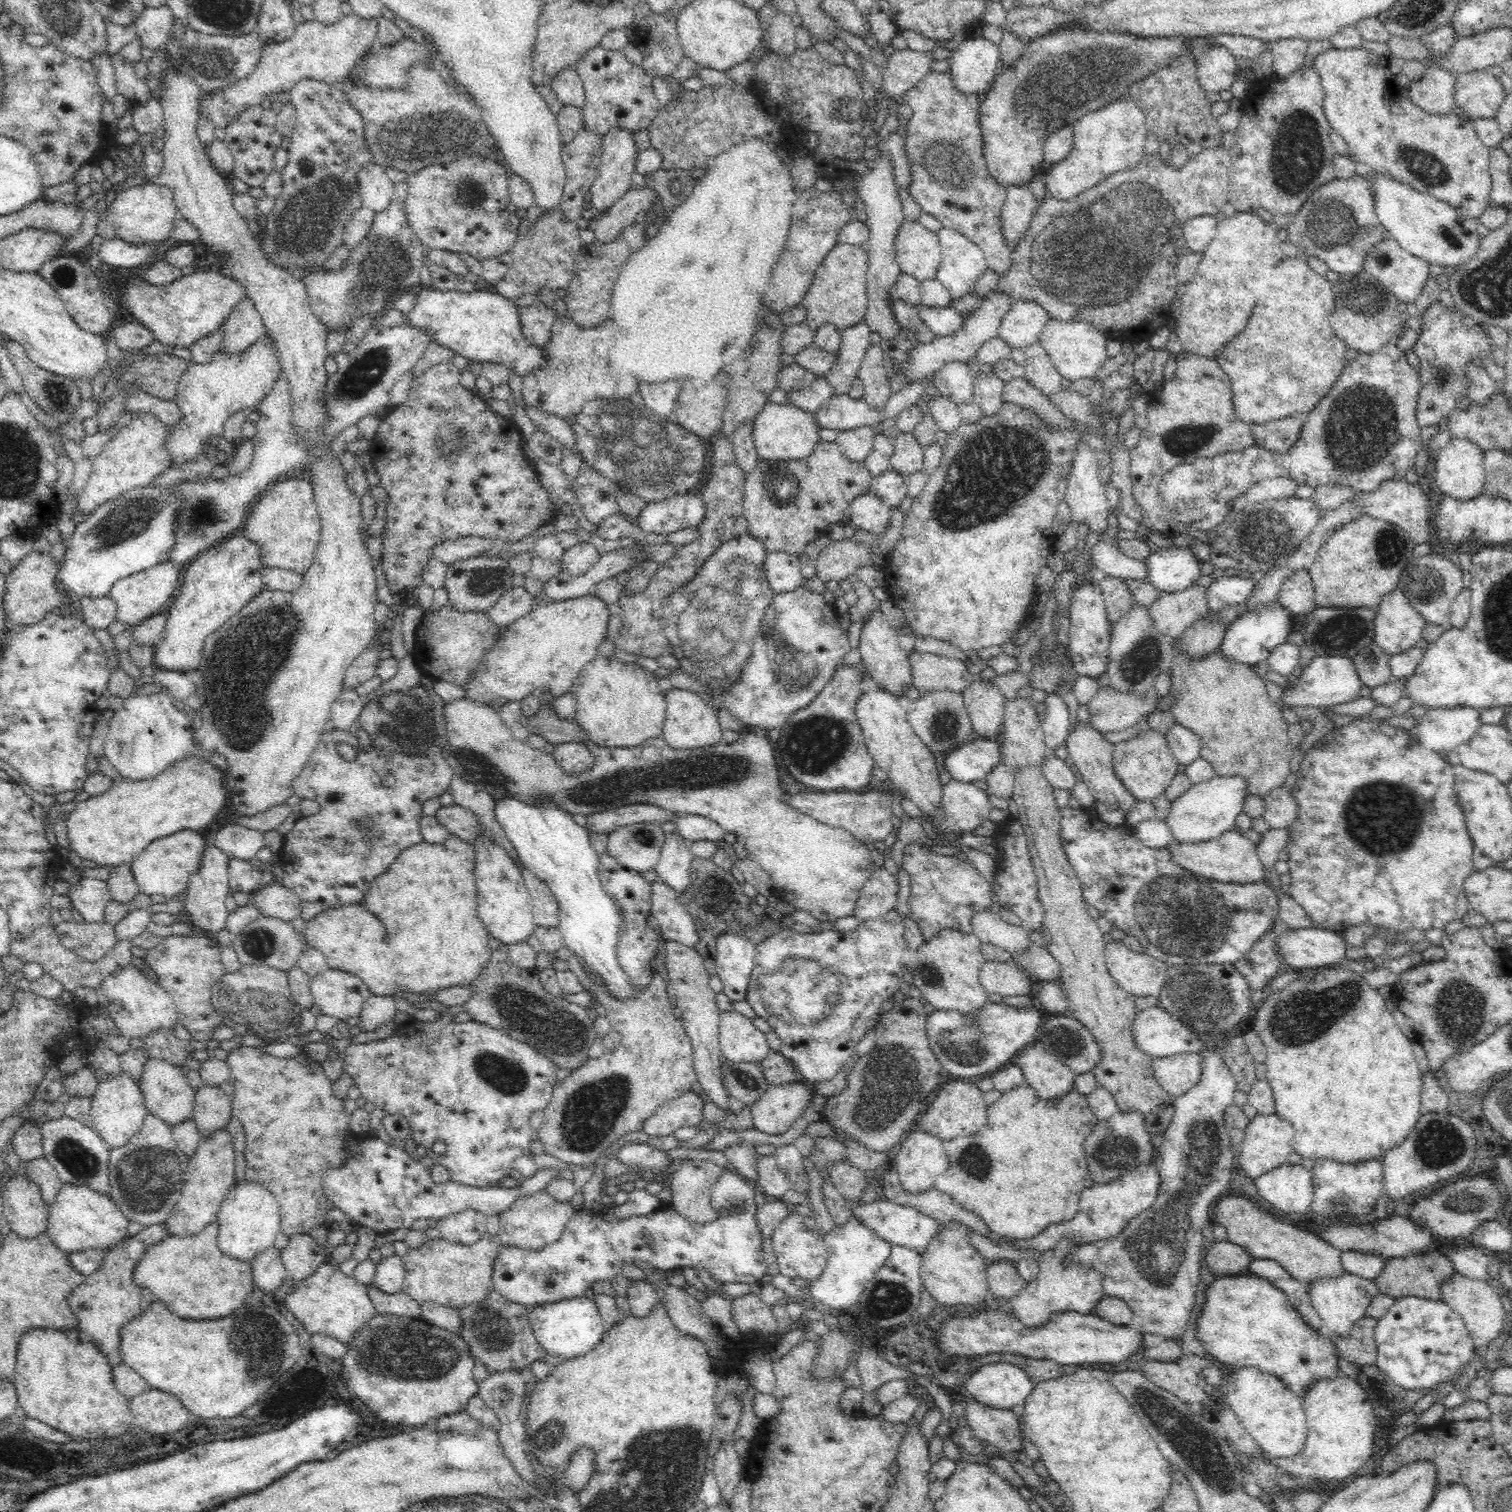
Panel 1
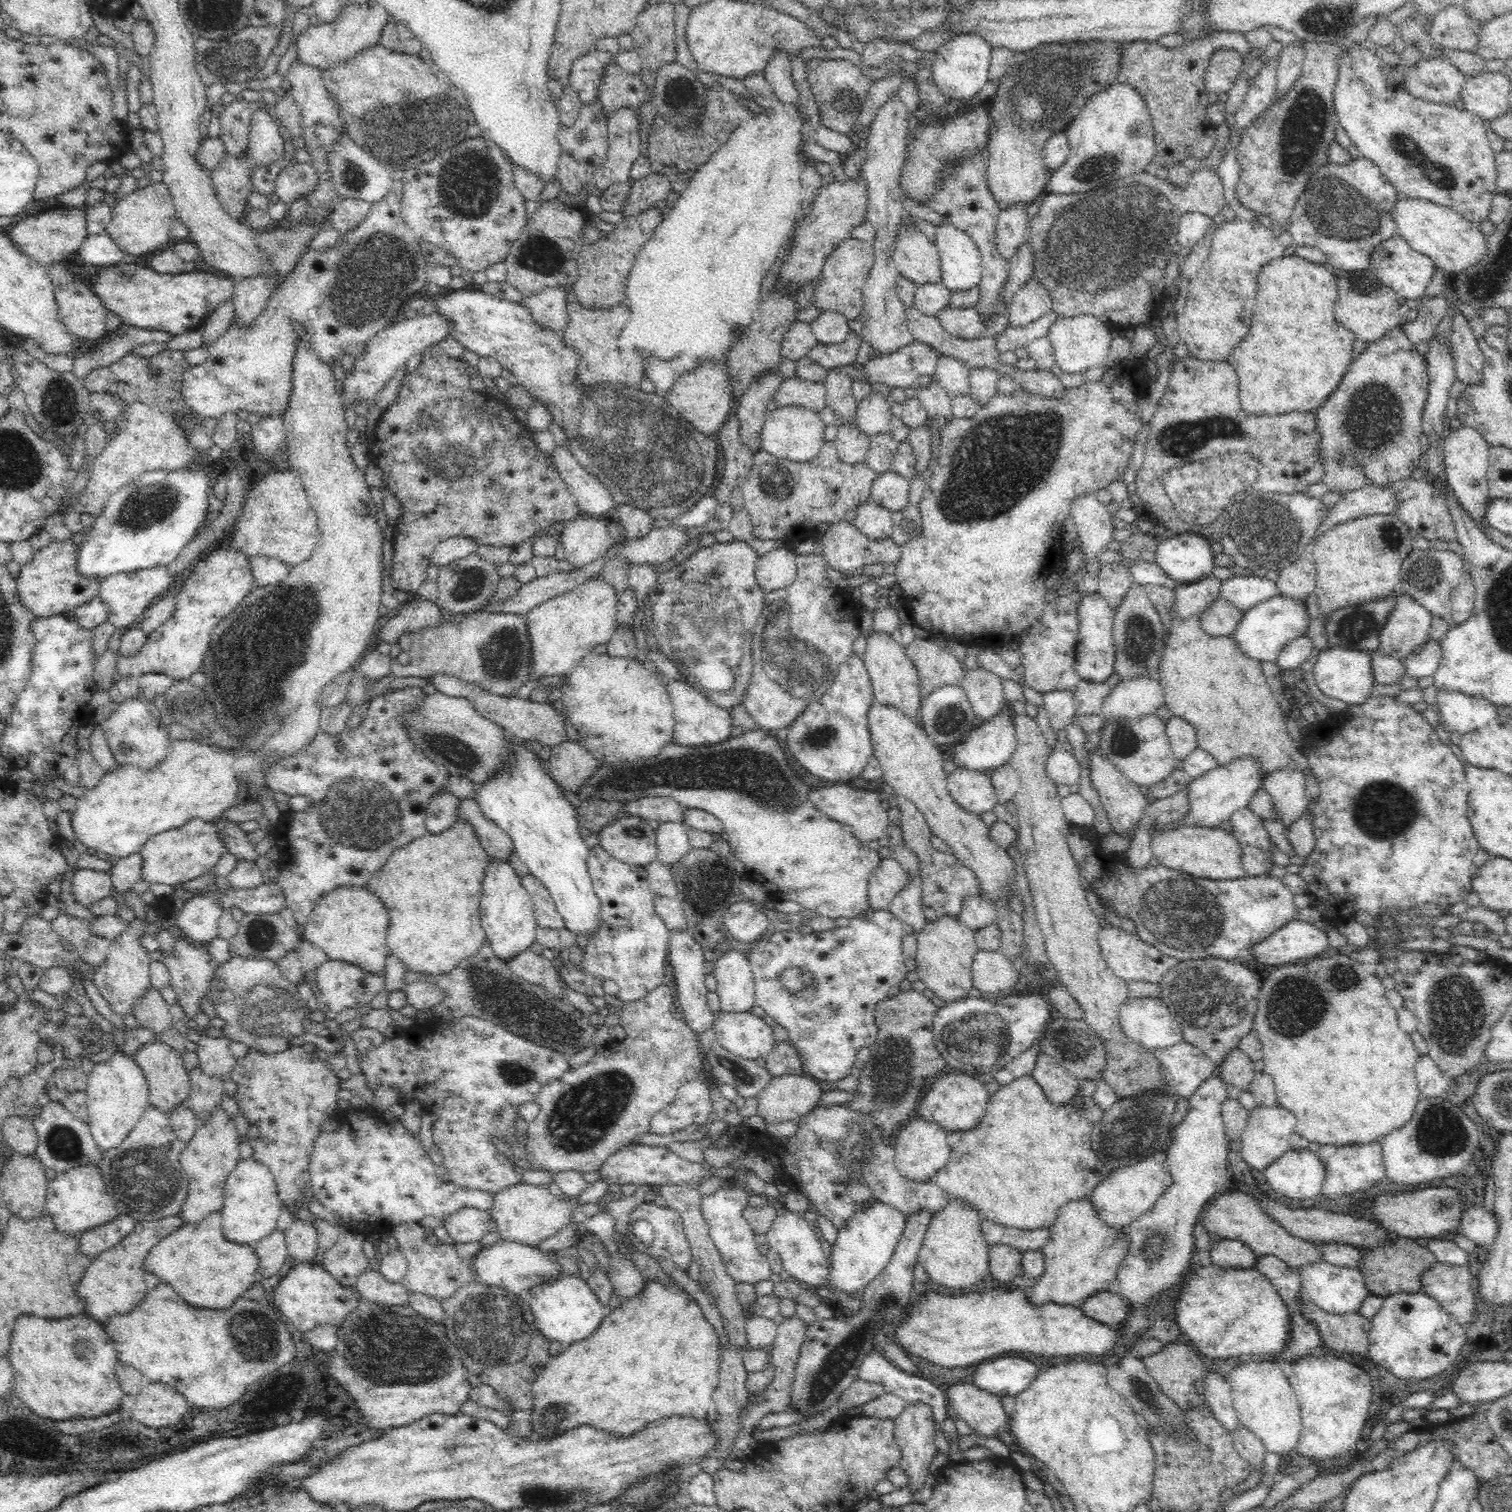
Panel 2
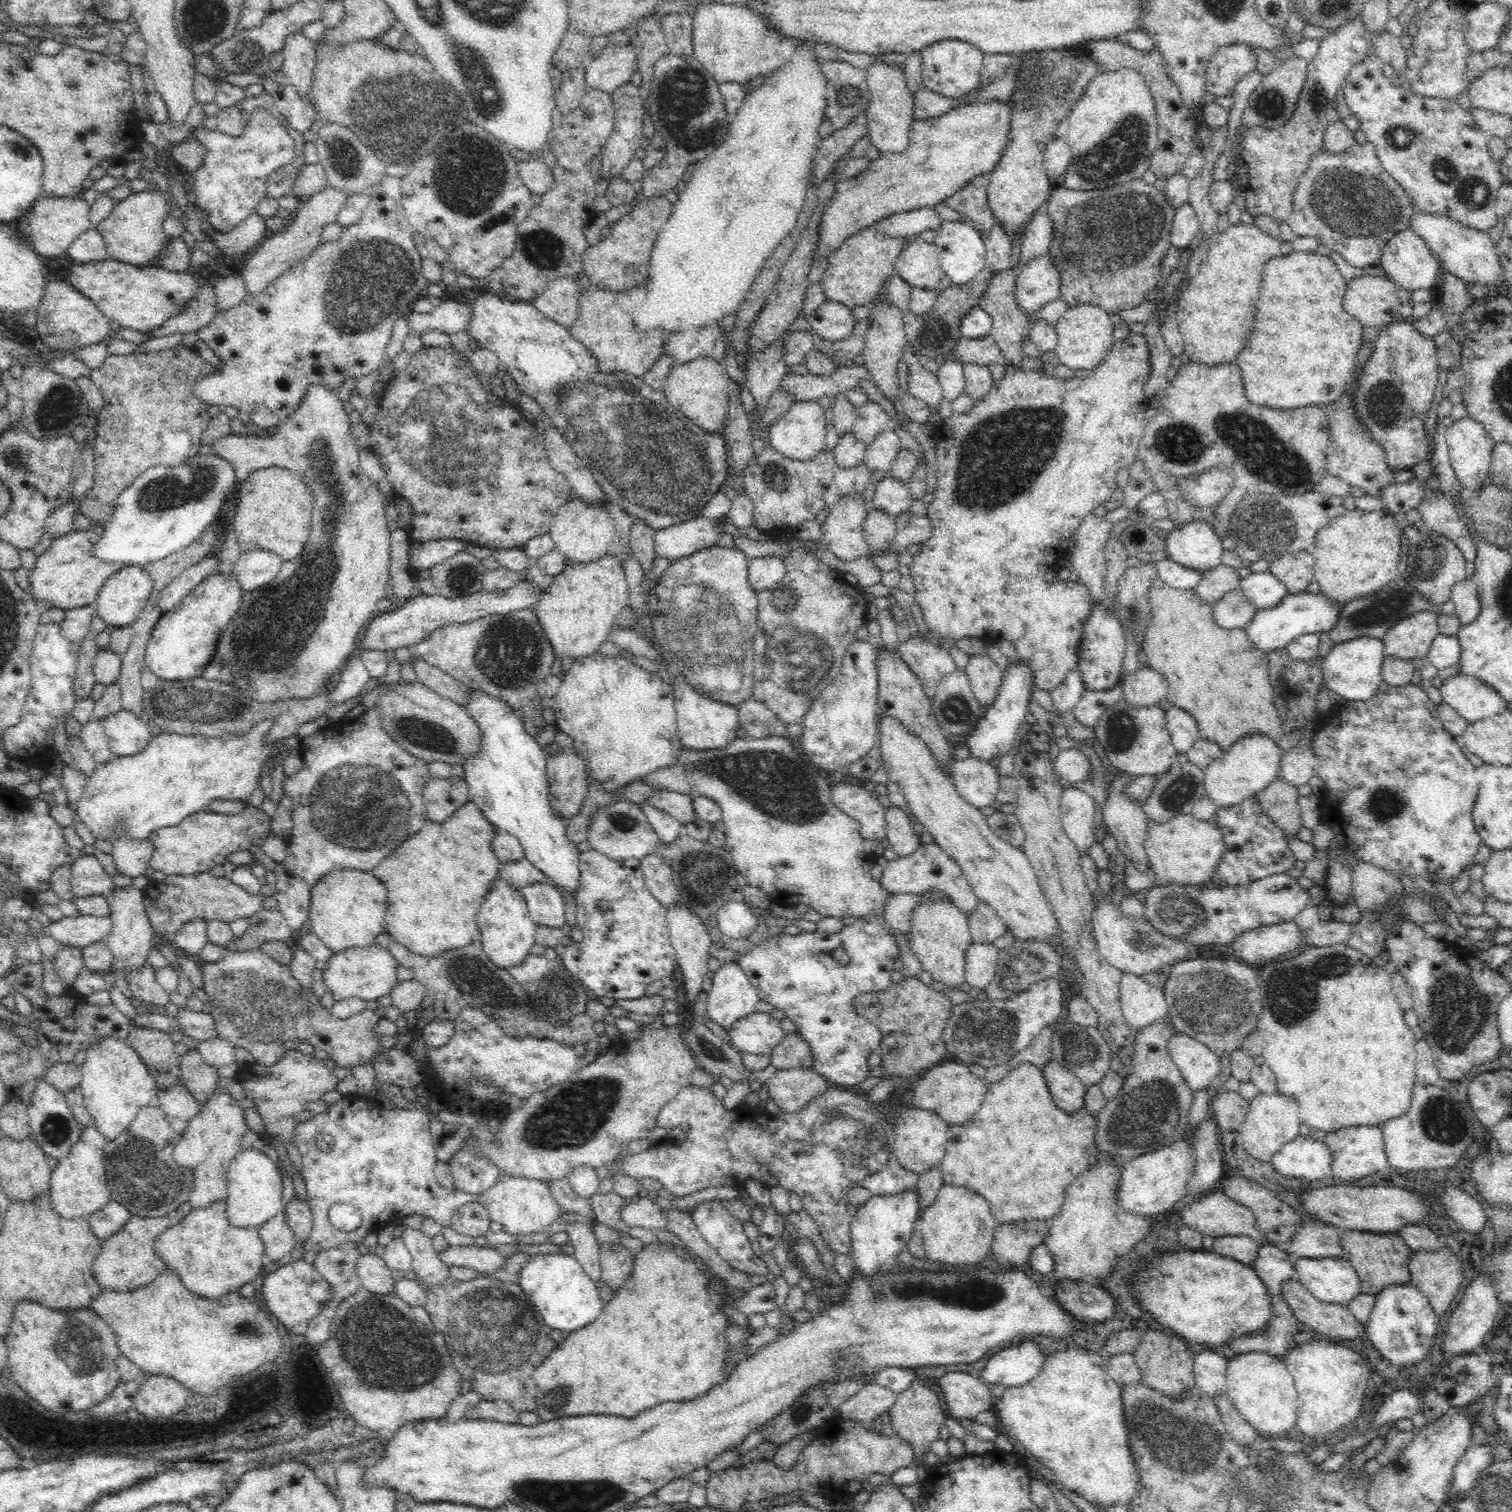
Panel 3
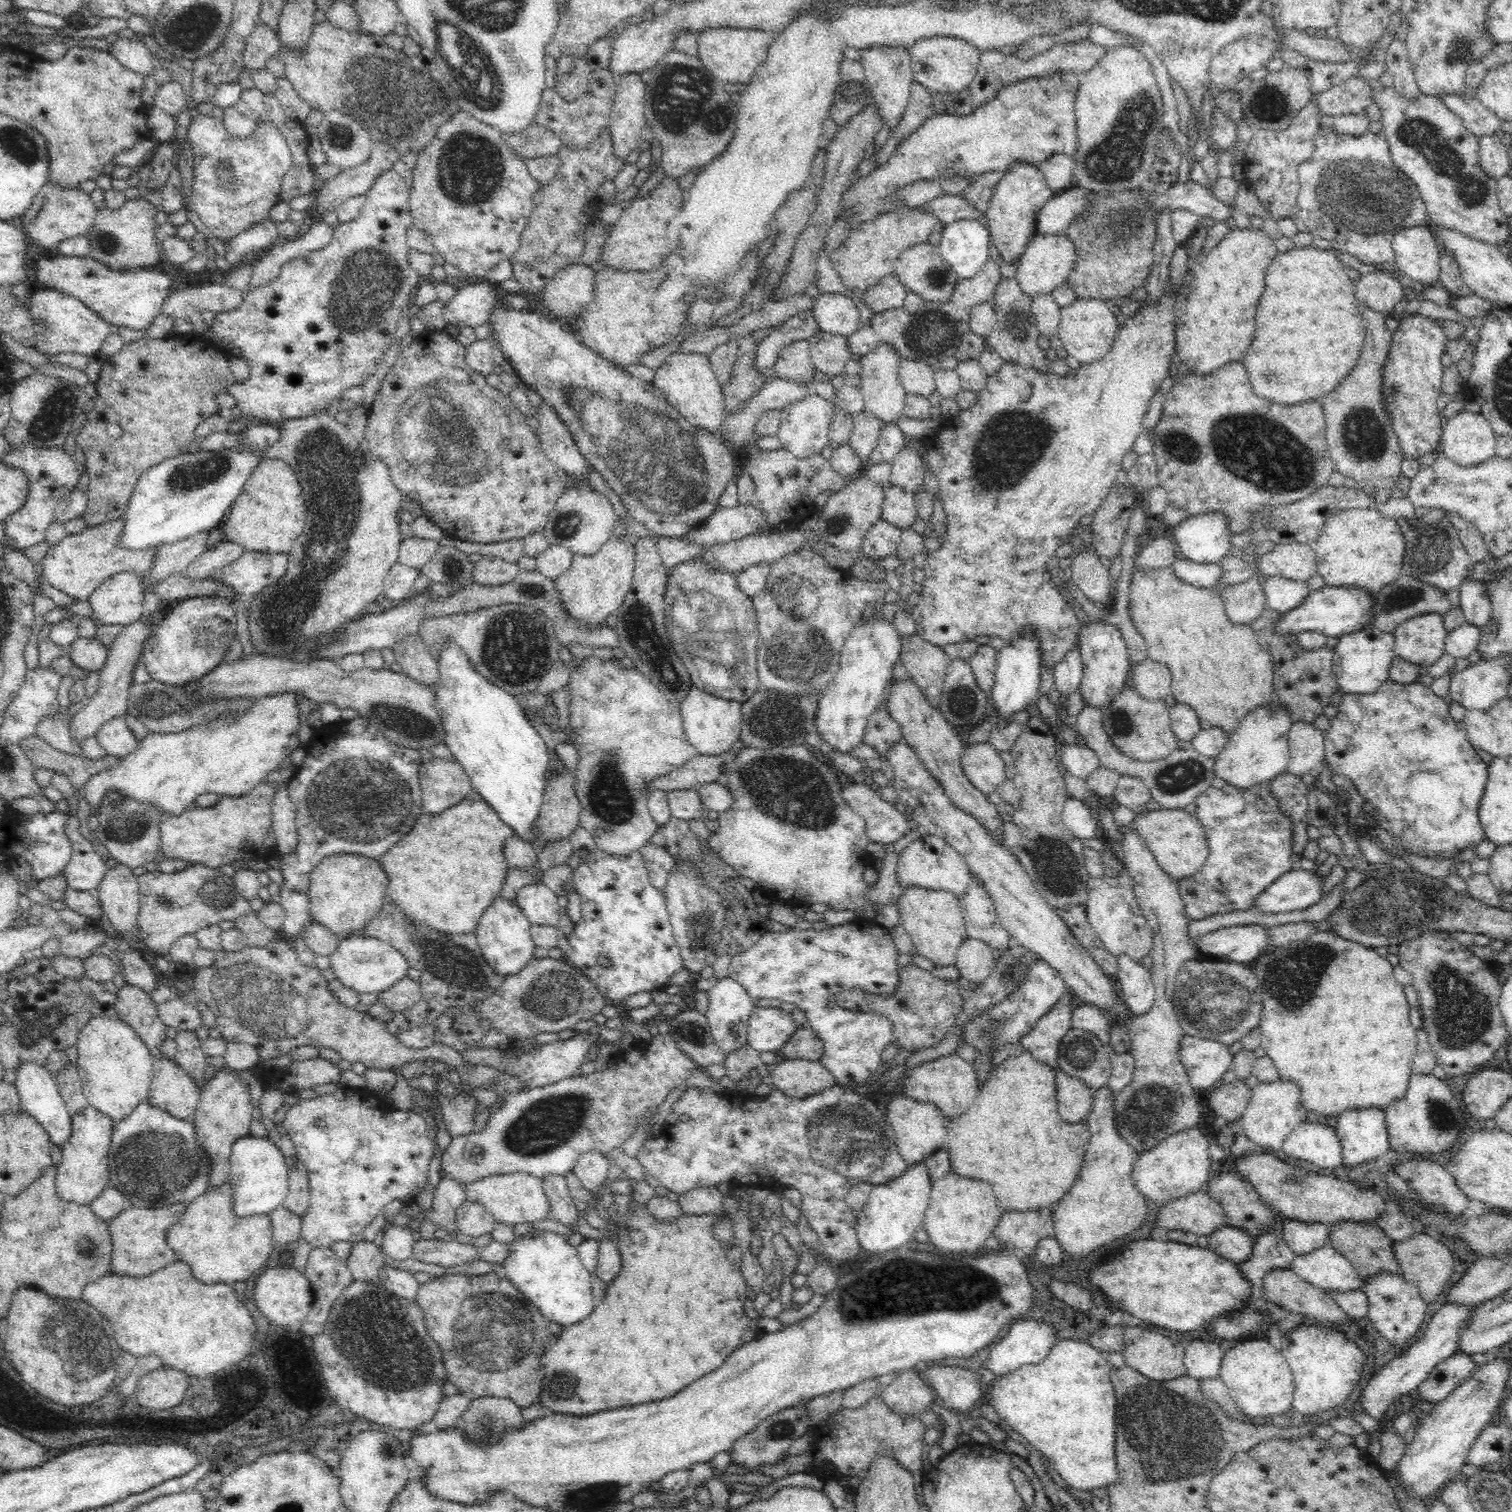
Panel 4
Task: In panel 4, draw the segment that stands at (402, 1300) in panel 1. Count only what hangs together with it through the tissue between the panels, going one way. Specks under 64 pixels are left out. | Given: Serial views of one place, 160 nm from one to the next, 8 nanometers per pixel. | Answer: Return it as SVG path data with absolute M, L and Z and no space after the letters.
M364 1239L353 1243L346 1263L354 1281L364 1281L374 1285L381 1282L378 1272L386 1265L384 1253L373 1242Z

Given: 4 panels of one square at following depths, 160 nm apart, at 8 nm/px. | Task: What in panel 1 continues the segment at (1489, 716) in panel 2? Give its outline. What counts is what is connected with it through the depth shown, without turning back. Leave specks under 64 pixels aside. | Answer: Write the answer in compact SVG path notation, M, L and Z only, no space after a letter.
M1436 708L1429 709L1409 732L1412 740L1417 738L1426 748L1447 755L1458 745L1468 742L1481 724L1478 709Z

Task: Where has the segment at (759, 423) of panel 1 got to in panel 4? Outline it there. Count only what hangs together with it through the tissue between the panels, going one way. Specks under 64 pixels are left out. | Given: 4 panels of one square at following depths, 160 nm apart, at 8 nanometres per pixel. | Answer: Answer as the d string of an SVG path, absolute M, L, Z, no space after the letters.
M809 393L804 398L786 405L780 411L781 421L777 432L778 440L783 444L783 448L798 458L806 458L820 453L822 448L828 445L830 423L835 412L832 399L824 399L818 394Z

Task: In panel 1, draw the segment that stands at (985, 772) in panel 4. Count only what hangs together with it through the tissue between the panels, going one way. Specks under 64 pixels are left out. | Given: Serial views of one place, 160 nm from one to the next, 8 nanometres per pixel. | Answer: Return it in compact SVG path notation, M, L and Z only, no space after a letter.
M950 779L943 786L941 798L943 818L932 822L948 837L971 833L977 826L989 819L990 804L988 792L974 783Z

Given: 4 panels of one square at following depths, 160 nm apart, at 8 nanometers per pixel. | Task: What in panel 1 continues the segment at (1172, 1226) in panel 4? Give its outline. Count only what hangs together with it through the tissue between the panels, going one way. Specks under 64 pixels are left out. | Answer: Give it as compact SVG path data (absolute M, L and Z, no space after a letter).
M1228 1193L1213 1210L1213 1223L1219 1222L1226 1228L1228 1241L1244 1247L1254 1259L1279 1262L1298 1282L1308 1287L1318 1278L1334 1278L1345 1270L1340 1264L1342 1251L1318 1237L1312 1230L1290 1226L1256 1207L1255 1200L1242 1193Z

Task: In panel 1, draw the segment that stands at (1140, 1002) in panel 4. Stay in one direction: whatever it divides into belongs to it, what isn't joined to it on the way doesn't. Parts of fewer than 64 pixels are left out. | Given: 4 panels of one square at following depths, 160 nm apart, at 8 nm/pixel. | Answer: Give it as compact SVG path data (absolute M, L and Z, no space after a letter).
M1158 1005L1137 1010L1132 1032L1137 1048L1152 1058L1200 1053L1206 1045L1192 1028Z

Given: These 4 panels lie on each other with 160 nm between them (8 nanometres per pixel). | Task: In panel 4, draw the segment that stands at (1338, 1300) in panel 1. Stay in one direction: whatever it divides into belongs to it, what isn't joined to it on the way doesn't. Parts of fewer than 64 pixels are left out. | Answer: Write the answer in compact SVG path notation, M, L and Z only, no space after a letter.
M1328 1244L1318 1250L1295 1255L1291 1269L1302 1280L1325 1292L1358 1290L1363 1284L1351 1262Z

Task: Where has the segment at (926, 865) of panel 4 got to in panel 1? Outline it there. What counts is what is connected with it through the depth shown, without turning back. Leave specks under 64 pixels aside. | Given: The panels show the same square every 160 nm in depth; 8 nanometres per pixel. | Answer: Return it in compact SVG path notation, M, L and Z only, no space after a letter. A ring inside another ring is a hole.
M892 866L874 869L854 905L853 917L864 922L896 908L898 888L896 872ZM990 910L974 914L972 930L984 944L999 946L1011 955L1022 954L1032 945L1028 931L1022 925L1010 925Z

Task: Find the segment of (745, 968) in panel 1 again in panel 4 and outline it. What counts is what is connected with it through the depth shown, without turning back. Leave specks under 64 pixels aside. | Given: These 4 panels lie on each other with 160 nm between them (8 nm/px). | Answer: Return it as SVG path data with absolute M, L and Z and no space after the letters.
M724 977L714 981L713 987L709 990L709 1004L705 1013L710 1032L714 1041L722 1053L728 1056L732 1050L738 1050L742 1046L748 1046L747 1022L756 1002L748 997L746 989L736 982L732 977Z

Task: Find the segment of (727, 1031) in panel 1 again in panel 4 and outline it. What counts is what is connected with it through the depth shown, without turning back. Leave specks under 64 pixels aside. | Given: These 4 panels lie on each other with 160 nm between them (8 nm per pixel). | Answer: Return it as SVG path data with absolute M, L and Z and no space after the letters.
M755 1007L747 1022L748 1046L757 1052L772 1052L777 1054L790 1036L798 1030L791 1013L777 1007Z

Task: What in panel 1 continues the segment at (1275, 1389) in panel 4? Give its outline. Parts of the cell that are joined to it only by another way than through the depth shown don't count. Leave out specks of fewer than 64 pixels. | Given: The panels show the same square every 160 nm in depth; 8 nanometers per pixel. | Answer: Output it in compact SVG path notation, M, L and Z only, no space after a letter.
M1254 1366L1236 1367L1230 1369L1223 1391L1223 1401L1270 1459L1293 1457L1302 1452L1307 1424L1301 1399L1278 1377Z

